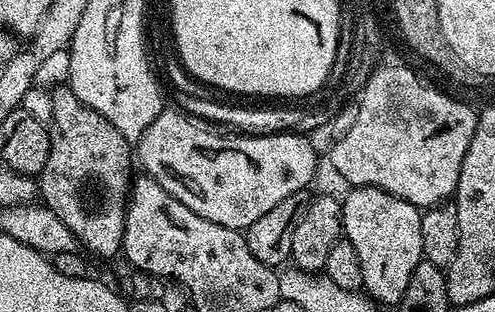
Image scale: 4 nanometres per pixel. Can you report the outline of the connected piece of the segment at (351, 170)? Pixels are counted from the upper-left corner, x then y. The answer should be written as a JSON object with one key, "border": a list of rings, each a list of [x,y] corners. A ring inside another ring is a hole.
{"border":[[[386,65],[383,69],[382,66],[375,68],[374,72],[370,74],[366,86],[361,89],[360,96],[356,102],[359,105],[359,115],[357,116],[356,123],[353,124],[352,131],[349,131],[342,138],[335,140],[332,144],[334,146],[330,149],[330,165],[347,181],[347,186],[357,187],[359,185],[367,185],[368,187],[383,189],[419,207],[429,207],[449,202],[458,189],[460,167],[464,163],[464,155],[468,151],[468,143],[472,143],[472,135],[476,131],[478,119],[475,110],[472,111],[464,102],[457,101],[456,98],[449,97],[448,94],[441,93],[440,90],[433,89],[430,85],[425,85],[406,65]]]}

